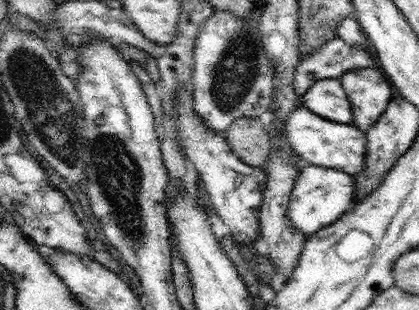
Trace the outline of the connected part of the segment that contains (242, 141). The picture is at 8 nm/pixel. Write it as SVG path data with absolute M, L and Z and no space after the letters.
M258 118L235 119L224 135L232 151L244 163L254 167L263 166L269 159L272 150L271 135L264 131Z

